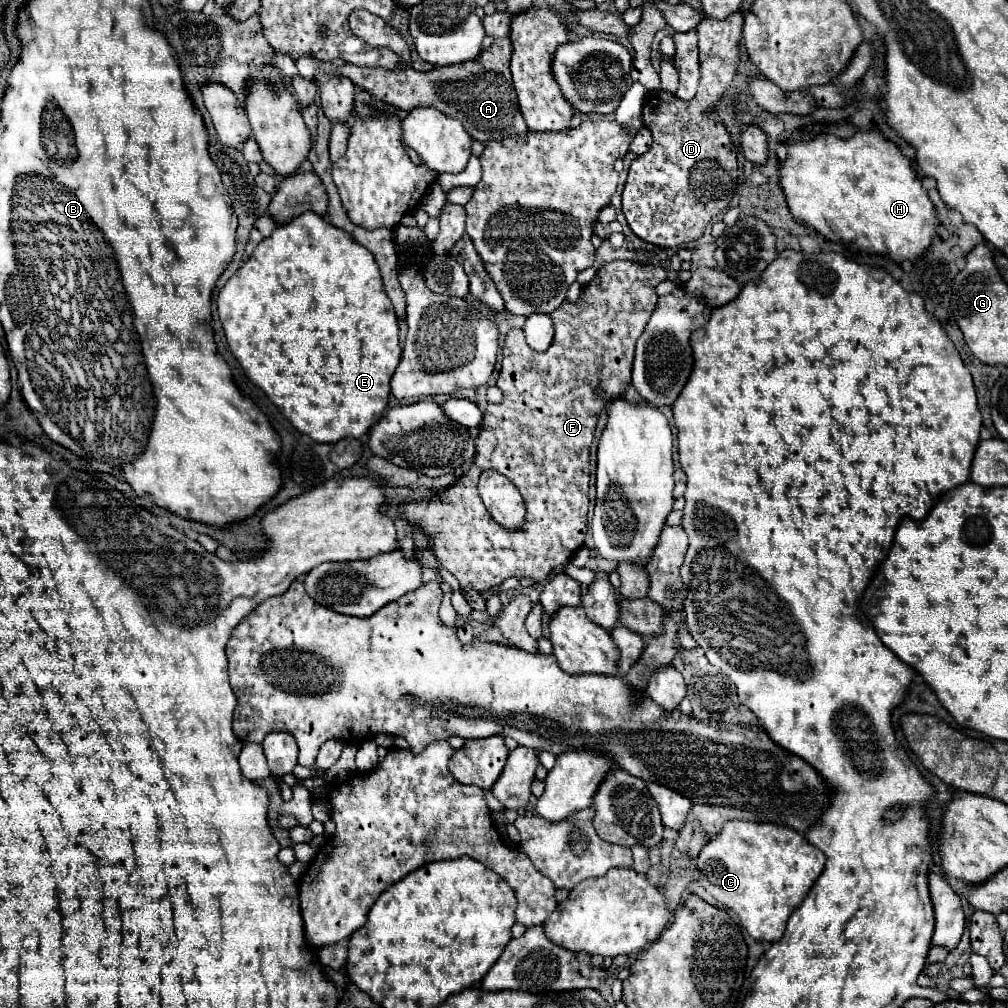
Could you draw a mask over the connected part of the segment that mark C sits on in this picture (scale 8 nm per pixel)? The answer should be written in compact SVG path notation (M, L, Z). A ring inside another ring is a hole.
M731 819L725 823L723 831L715 835L699 855L699 881L705 887L705 891L721 905L735 911L741 919L741 925L749 931L749 935L757 941L779 941L789 915L793 909L803 901L803 897L809 893L811 885L817 881L825 865L825 855L821 849L807 843L807 839L789 829L779 827L773 823L751 823L751 821L737 821Z

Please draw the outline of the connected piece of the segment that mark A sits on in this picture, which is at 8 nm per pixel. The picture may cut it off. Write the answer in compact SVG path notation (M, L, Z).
M505 37L505 39L495 39L495 43L489 49L485 49L475 61L465 61L461 65L433 67L427 73L409 67L387 71L387 69L363 69L355 65L343 65L331 69L329 75L333 73L339 77L347 77L359 89L371 93L375 99L395 105L403 111L411 111L417 107L435 107L441 113L459 119L473 139L481 143L489 143L511 135L523 135L529 131L519 111L517 93L509 71L509 59L511 59L511 41L509 37Z

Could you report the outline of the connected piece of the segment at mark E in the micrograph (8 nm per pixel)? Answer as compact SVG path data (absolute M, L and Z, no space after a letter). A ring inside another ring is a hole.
M309 211L309 213L293 219L287 225L279 225L271 237L261 241L257 245L255 253L251 255L251 259L245 265L241 265L239 271L219 291L217 311L219 311L219 319L223 325L227 343L231 347L231 353L241 363L241 367L245 369L249 379L267 393L267 397L283 411L283 415L293 423L295 429L309 435L313 441L337 443L343 437L359 439L373 427L373 423L377 423L381 419L381 415L387 407L387 401L389 401L389 393L391 393L389 381L391 381L391 377L399 365L399 359L401 359L399 325L397 325L395 309L393 309L391 299L385 293L385 287L381 281L381 271L377 269L373 255L365 247L351 241L351 237L345 231L337 229L331 223L325 223L325 219L321 215Z

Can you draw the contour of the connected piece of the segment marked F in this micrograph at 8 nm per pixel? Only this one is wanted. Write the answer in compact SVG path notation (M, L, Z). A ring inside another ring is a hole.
M611 261L611 263L605 263L603 267L597 269L595 277L581 289L581 295L579 295L579 301L563 301L561 303L561 309L555 309L553 311L553 321L555 321L555 339L553 339L553 345L543 351L543 353L535 353L527 343L525 343L525 333L521 329L511 329L505 337L505 347L503 347L503 365L501 365L501 373L499 373L499 379L497 379L497 387L503 391L503 401L499 405L495 403L489 403L487 409L485 409L485 417L483 417L483 447L477 445L477 457L469 469L467 475L463 475L451 489L443 489L439 493L439 499L437 501L421 501L421 503L407 503L407 505L401 505L401 515L413 523L413 525L419 525L431 539L431 545L435 549L435 555L437 555L437 561L441 567L445 567L447 571L451 571L459 585L461 587L467 587L471 585L475 591L487 591L491 587L497 587L501 585L505 579L509 577L533 577L535 581L543 581L549 573L553 573L555 569L563 569L569 561L569 557L579 549L583 547L585 543L585 533L587 533L587 507L589 507L589 447L591 447L591 441L593 441L593 431L597 427L597 419L599 419L599 413L603 411L605 407L605 401L609 399L619 399L623 397L625 389L629 387L631 383L631 365L633 365L633 353L635 353L635 343L637 339L641 337L655 305L657 305L657 293L655 293L655 287L667 279L667 271L659 265L653 265L653 263L637 263L637 261ZM487 469L493 469L493 471L499 471L501 475L505 475L523 495L525 499L525 505L527 505L527 521L523 525L523 529L519 531L507 531L503 529L501 525L497 525L493 521L493 517L489 515L489 511L485 509L479 493L477 493L477 481L479 481L479 475Z

